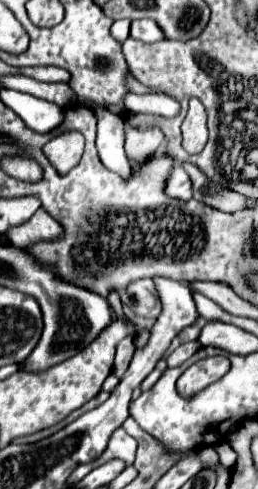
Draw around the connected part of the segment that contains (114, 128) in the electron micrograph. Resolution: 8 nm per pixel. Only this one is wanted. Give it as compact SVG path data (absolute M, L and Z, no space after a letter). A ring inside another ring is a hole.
M106 109L96 111L98 117L98 139L96 147L102 163L118 173L122 179L128 179L130 165L124 153L124 119L108 113Z

